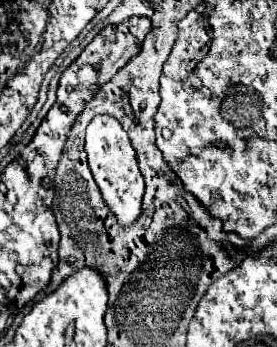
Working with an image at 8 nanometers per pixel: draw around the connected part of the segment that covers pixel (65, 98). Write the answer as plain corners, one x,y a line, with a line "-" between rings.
130,17
130,19
126,19
126,21
118,23
118,25
110,25
106,31
102,29
102,31
92,39
92,43
82,51
82,55
78,57
78,61
76,61
78,65
77,68
79,68
77,74
70,74
71,77
73,77
70,78
71,80
63,80
63,85
58,85
56,102
66,107
67,111
70,109
70,111
72,111
72,93
70,93
70,86
71,88
88,89
94,97
97,90
99,90
103,84
110,81
110,79
114,77
114,73
116,73
122,65
126,65
126,61
128,61
134,53
138,53
142,41
144,41
144,35
150,31
150,27
152,27
152,21
150,21
148,17

